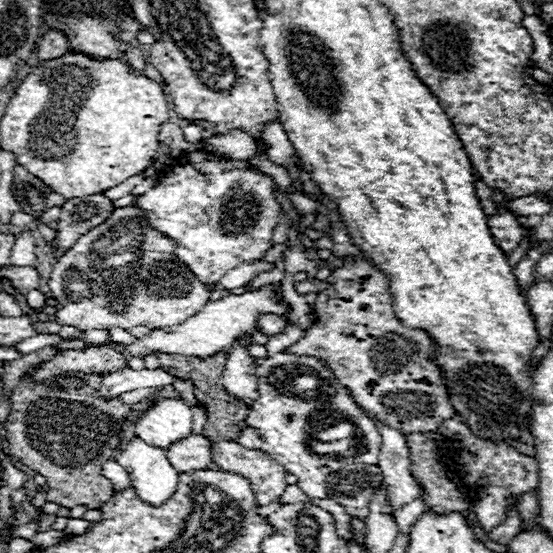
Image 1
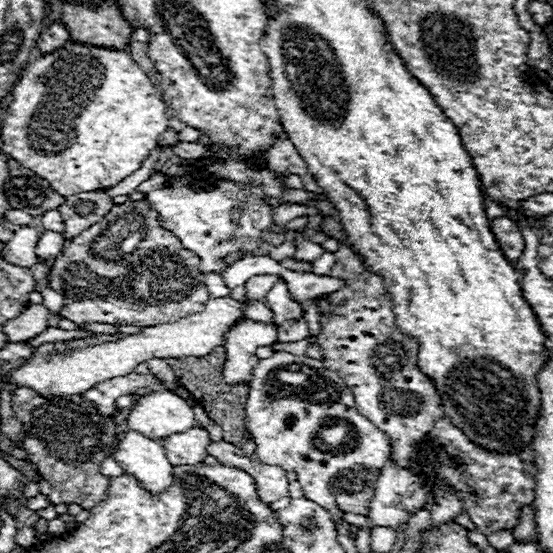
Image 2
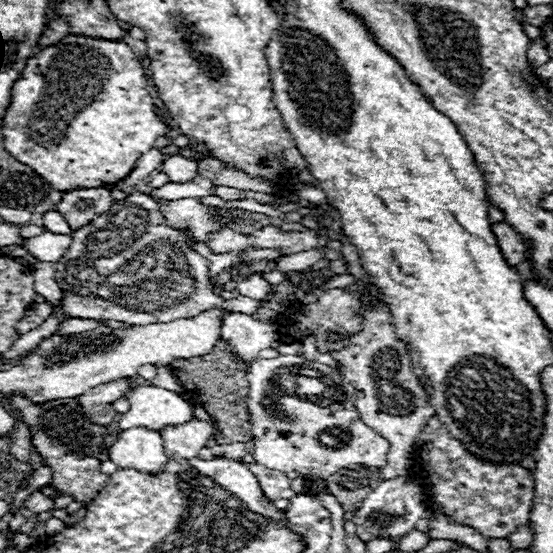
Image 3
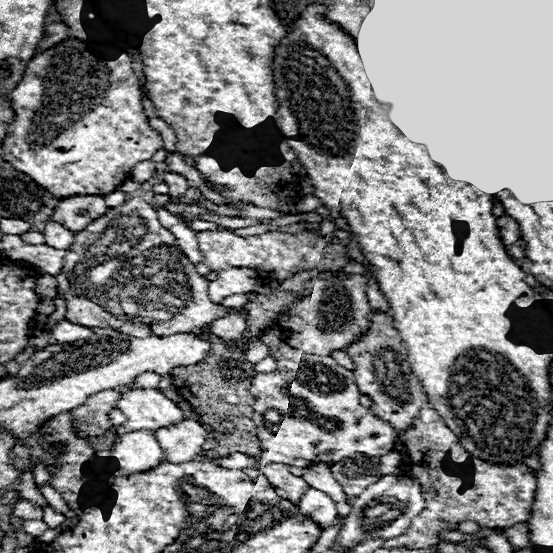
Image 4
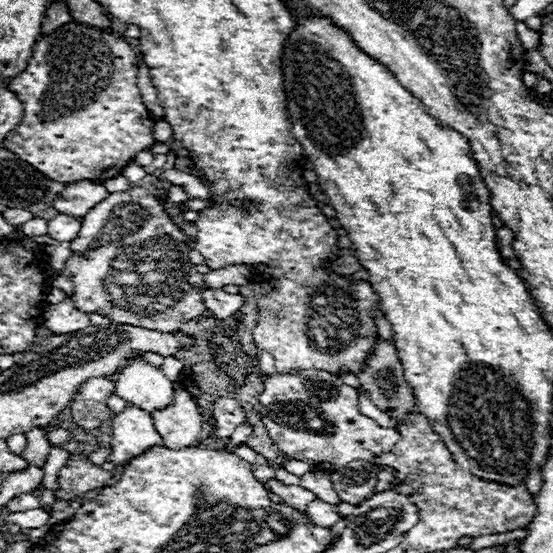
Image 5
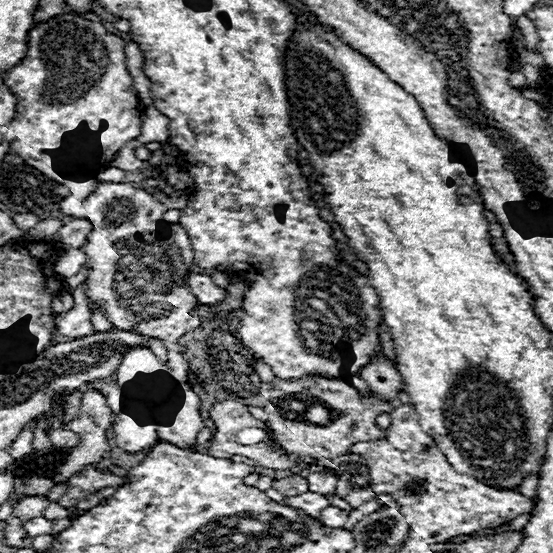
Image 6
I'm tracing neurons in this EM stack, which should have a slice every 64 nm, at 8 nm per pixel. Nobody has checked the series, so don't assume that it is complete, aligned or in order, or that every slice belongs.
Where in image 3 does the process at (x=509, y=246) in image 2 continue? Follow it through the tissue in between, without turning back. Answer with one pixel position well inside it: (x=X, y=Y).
(x=514, y=249)

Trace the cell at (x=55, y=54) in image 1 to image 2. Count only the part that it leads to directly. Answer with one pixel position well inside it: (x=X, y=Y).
(x=54, y=38)

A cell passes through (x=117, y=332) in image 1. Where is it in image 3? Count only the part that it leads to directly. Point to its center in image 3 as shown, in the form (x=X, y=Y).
(x=71, y=327)

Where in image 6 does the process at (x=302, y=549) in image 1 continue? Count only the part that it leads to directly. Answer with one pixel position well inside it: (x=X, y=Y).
(x=331, y=517)

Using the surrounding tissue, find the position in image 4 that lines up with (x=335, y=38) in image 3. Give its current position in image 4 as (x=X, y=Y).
(x=333, y=48)

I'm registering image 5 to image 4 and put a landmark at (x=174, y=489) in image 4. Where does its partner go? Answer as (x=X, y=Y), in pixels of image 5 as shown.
(x=176, y=479)

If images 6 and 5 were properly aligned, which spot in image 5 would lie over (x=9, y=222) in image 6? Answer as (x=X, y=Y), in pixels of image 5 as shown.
(x=3, y=216)

